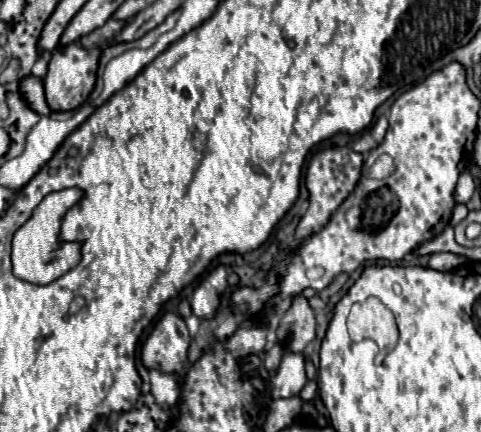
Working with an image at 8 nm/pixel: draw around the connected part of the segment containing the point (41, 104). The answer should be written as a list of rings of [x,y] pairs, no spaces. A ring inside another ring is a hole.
[[[29,74],[29,78],[21,80],[21,94],[25,94],[25,100],[29,102],[29,108],[35,110],[41,116],[49,116],[51,110],[43,96],[43,78]]]

